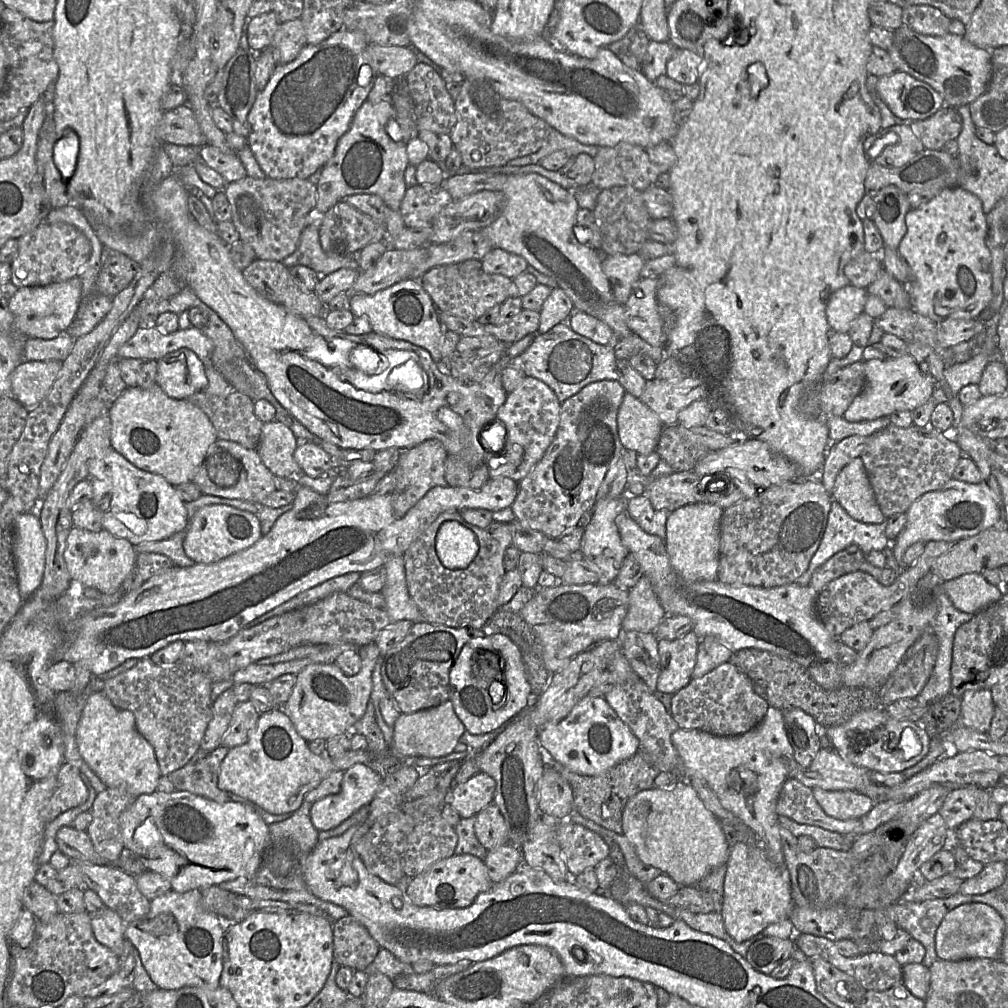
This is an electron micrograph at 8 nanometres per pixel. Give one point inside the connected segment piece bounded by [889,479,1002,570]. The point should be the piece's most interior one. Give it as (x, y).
(958, 510)

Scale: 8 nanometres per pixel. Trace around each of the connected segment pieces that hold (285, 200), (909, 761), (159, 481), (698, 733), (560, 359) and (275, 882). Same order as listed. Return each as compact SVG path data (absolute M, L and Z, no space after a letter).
M246 175L226 184L224 193L231 207L231 222L239 233L240 241L254 249L257 259L278 262L296 250L317 201L317 187L302 179L256 179Z
M882 707L862 710L841 725L823 729L843 759L870 772L902 773L927 755L931 741L920 723L895 719Z
M112 448L94 464L88 478L93 488L92 501L101 513L103 529L128 540L132 545L167 539L186 529L188 525L185 503L177 494L175 487L162 476L137 468Z
M769 707L765 717L755 728L737 736L717 736L698 729L678 728L672 734L672 742L680 757L683 779L686 774L699 778L715 793L722 806L744 822L758 837L757 843L763 845L770 861L780 870L787 869L779 839L776 803L784 782L789 779L790 773L800 766L794 758L793 748L785 730L783 712Z
M561 322L545 333L537 333L531 345L511 359L510 366L520 369L527 377L534 377L548 385L562 404L585 386L602 380L617 380L619 374L613 344L598 344Z
M304 800L302 805L289 818L269 825L268 843L262 853L261 864L254 877L240 877L236 880L223 882L219 886L250 899L313 905L321 909L332 921L347 916L348 912L343 907L316 897L304 881L306 860L319 842L319 831L311 821L312 805Z

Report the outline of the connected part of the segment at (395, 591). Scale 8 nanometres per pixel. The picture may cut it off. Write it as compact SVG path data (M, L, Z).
M396 556L384 565L386 582L381 589L387 614L392 622L410 620L413 623L426 622L420 610L410 597L403 556Z

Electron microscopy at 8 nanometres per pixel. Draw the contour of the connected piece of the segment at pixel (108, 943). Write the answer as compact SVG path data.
M106 906L90 915L92 930L97 941L120 957L126 939L126 925L120 915Z

